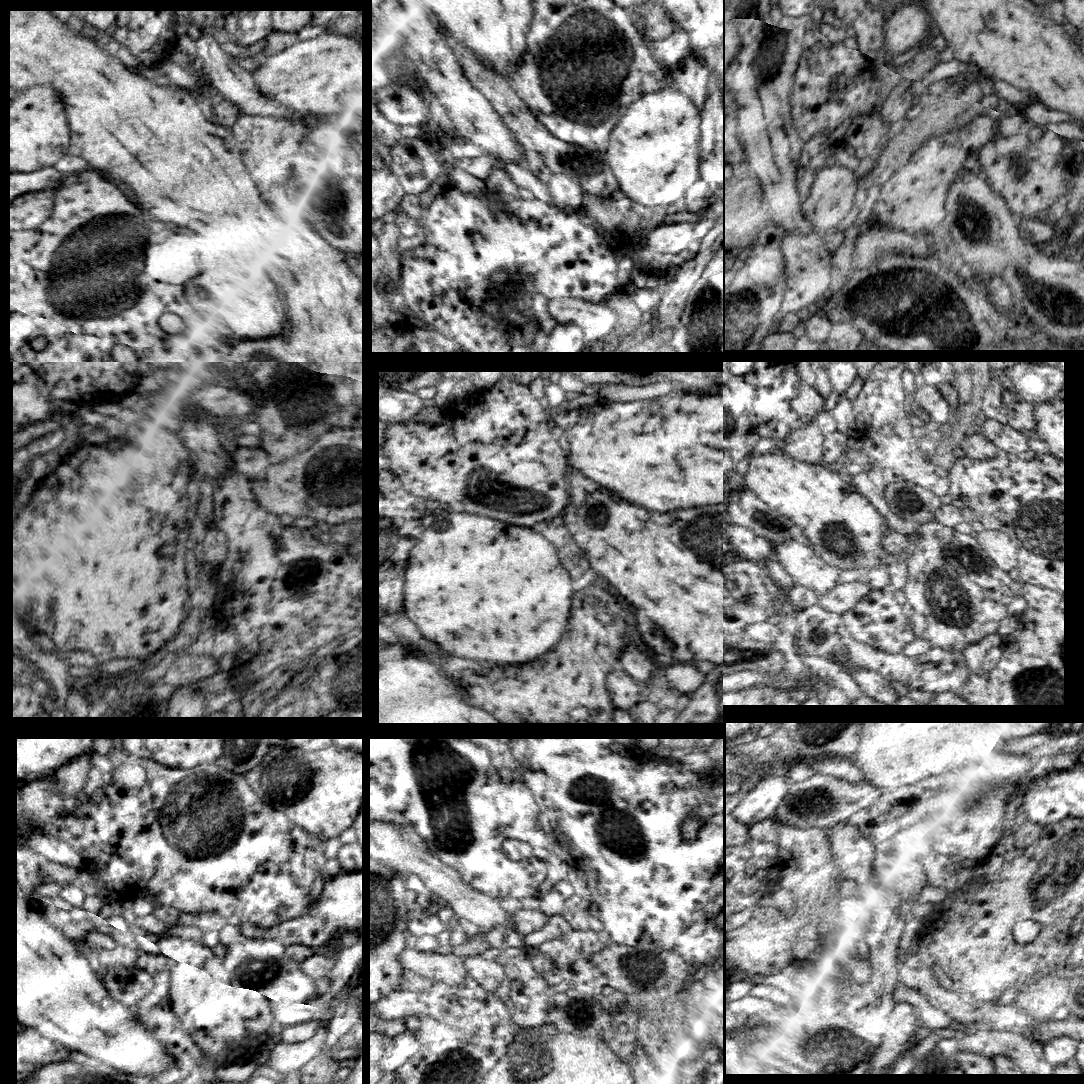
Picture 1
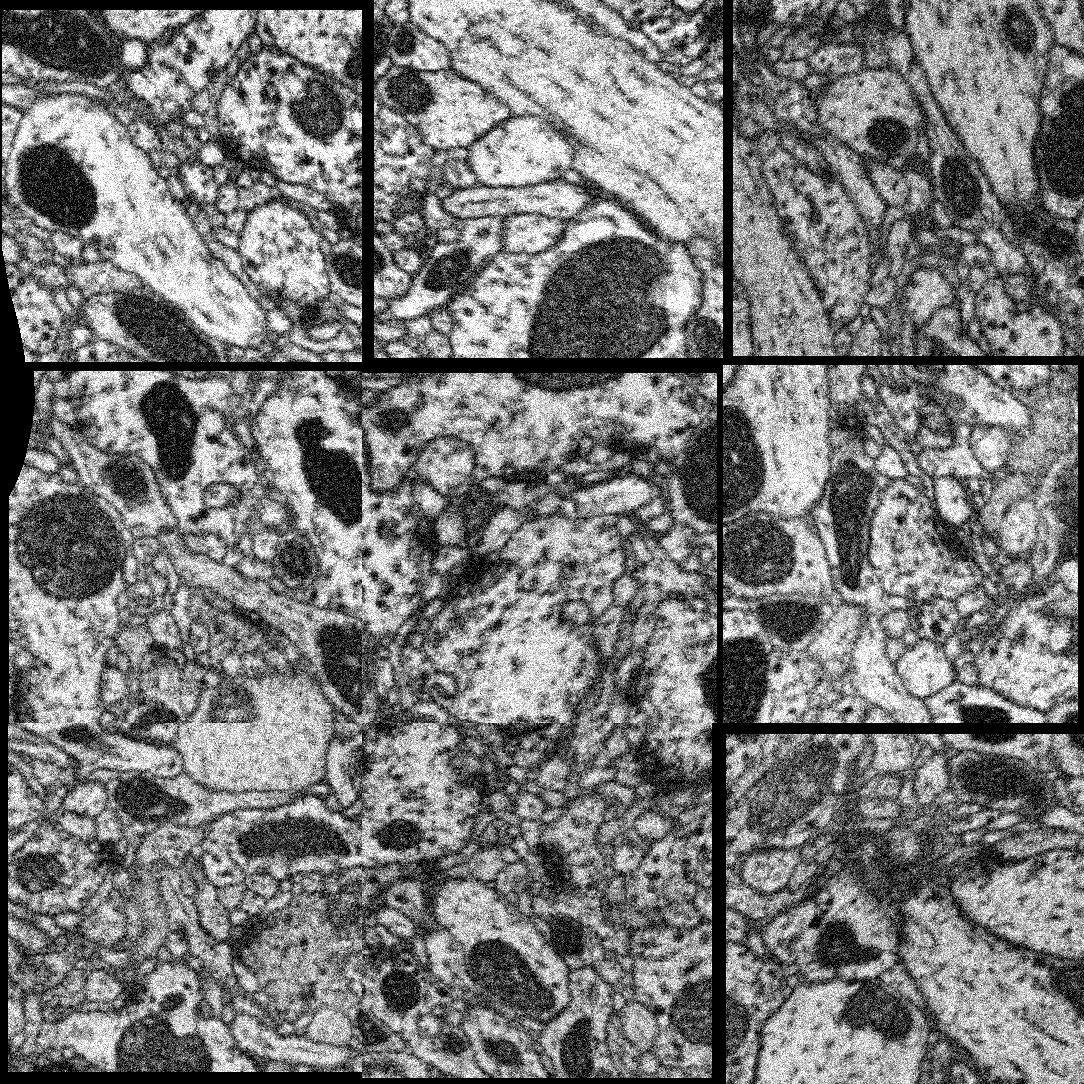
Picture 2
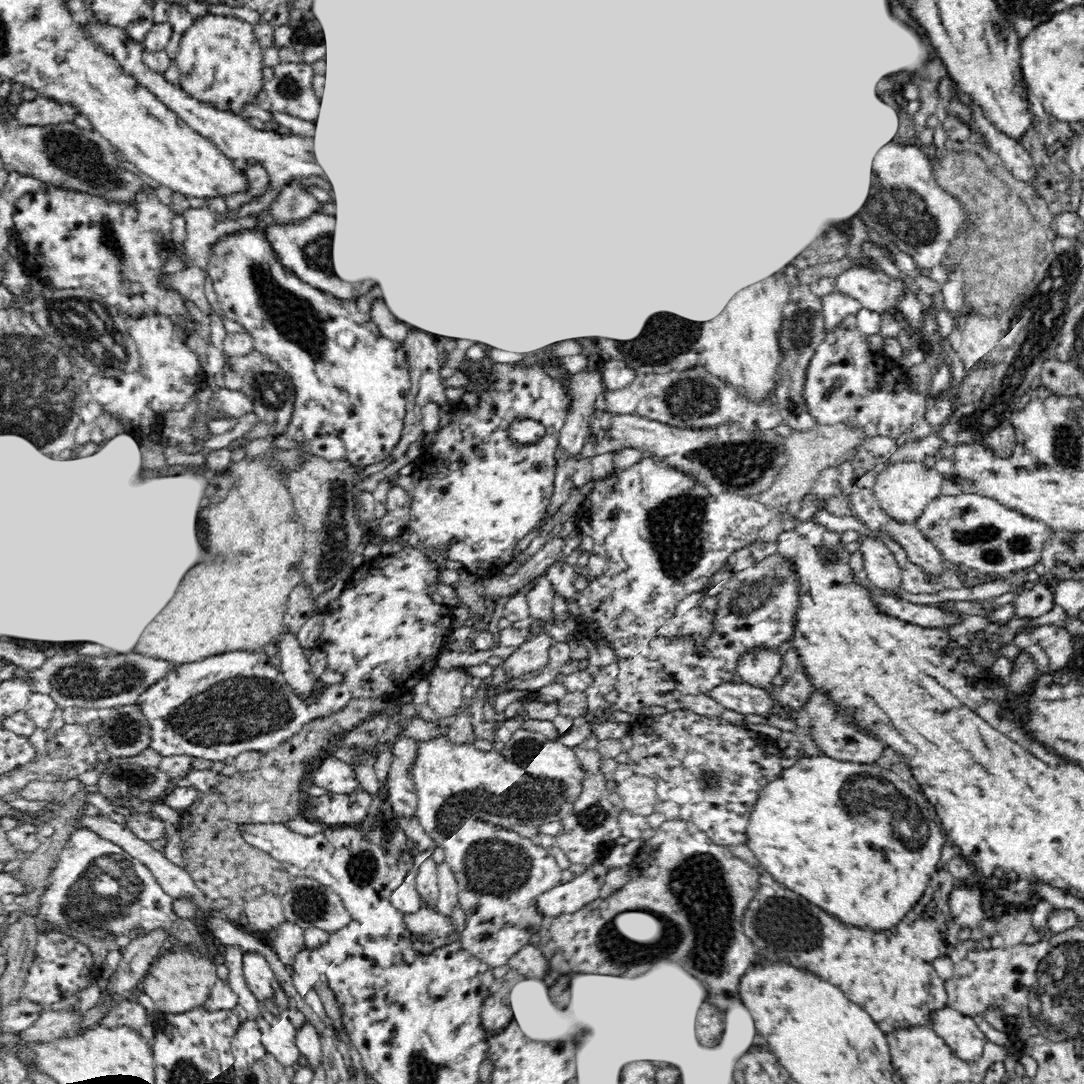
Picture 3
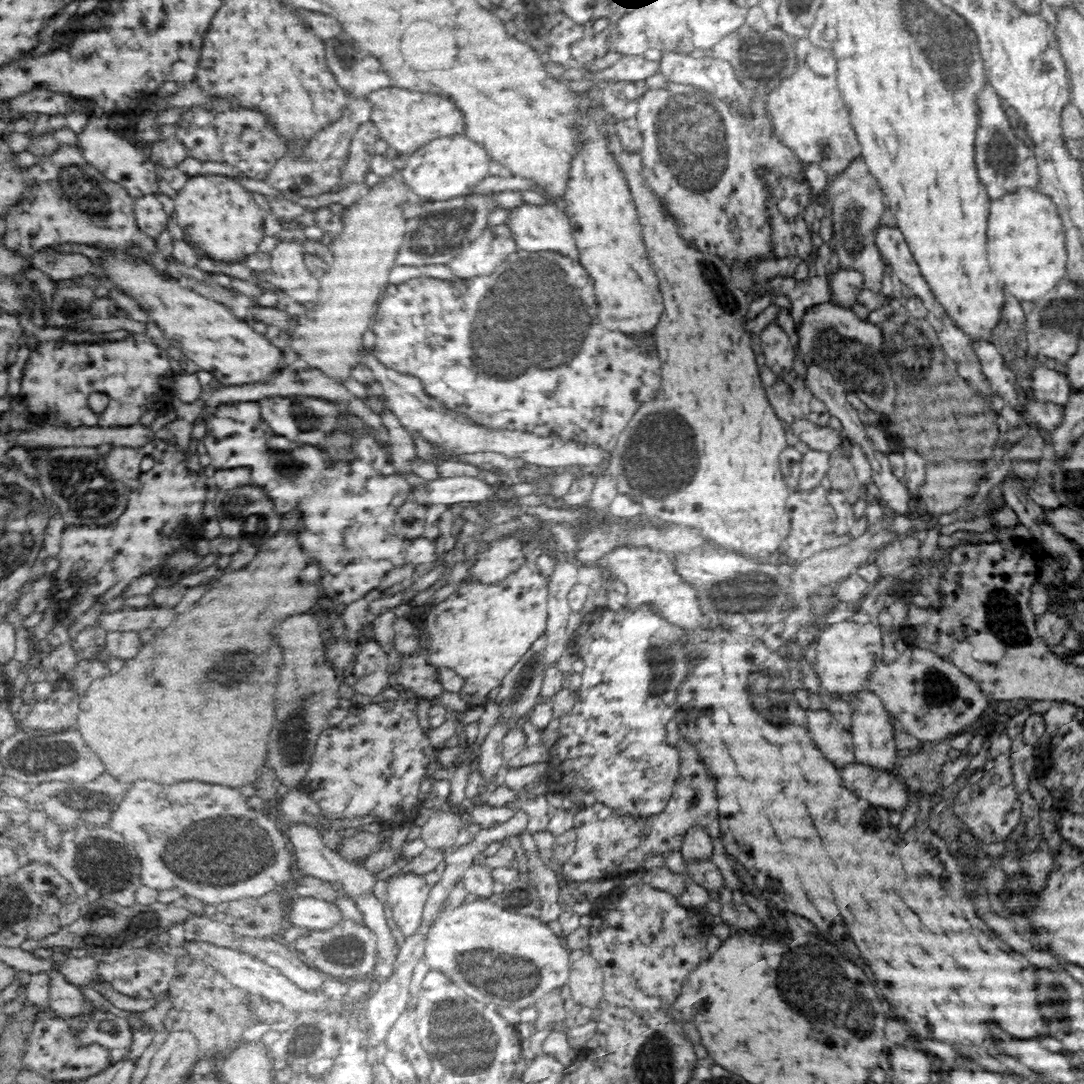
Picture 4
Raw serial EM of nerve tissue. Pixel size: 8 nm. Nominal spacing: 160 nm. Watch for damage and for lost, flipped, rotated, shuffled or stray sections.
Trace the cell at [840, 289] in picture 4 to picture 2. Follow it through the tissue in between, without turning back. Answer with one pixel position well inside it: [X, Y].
[924, 292]

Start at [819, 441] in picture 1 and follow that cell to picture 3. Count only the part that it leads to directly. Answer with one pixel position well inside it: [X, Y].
[447, 688]

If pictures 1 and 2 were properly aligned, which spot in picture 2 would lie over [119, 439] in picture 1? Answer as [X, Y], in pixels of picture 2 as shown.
[557, 518]

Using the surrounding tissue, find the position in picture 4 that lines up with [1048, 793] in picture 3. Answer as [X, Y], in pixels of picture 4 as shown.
[992, 979]

